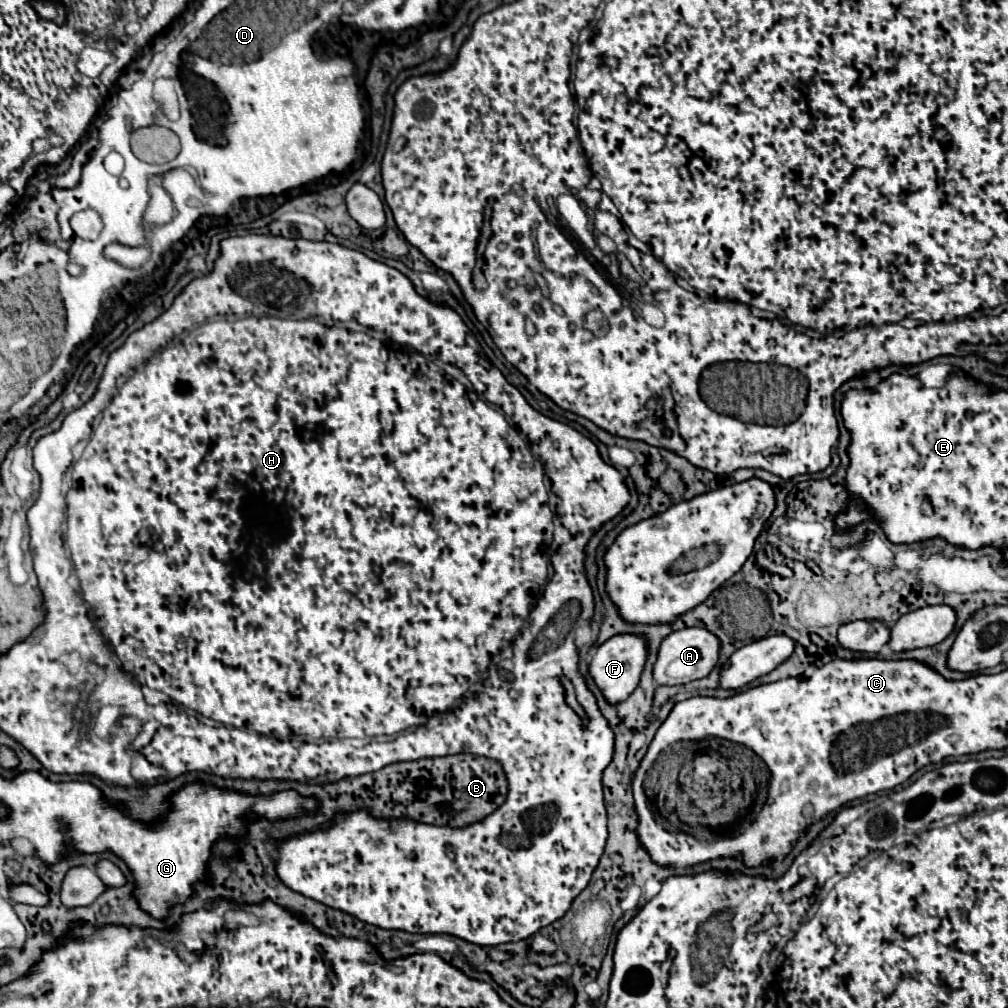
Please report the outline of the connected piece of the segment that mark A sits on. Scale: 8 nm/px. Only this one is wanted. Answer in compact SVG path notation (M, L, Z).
M680 629L670 633L658 651L654 665L654 679L658 685L682 685L696 679L704 679L718 663L720 639L708 629Z

